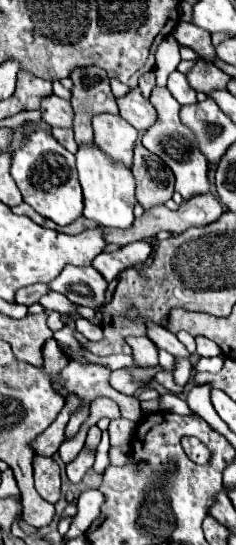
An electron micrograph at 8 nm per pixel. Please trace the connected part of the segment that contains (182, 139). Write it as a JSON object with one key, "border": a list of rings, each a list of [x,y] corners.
{"border":[[[154,86],[152,94],[150,94],[150,102],[152,102],[152,106],[156,108],[158,118],[156,118],[156,122],[144,132],[144,136],[142,136],[144,148],[148,148],[148,150],[154,152],[156,156],[160,156],[160,158],[170,166],[170,170],[172,170],[174,176],[176,176],[176,192],[180,192],[184,200],[188,200],[188,198],[194,196],[194,194],[204,194],[204,192],[208,192],[208,190],[210,190],[210,182],[208,182],[208,160],[206,160],[204,154],[196,148],[194,132],[180,122],[180,118],[178,118],[178,114],[180,114],[180,104],[178,104],[178,100],[170,94],[168,88]]]}

